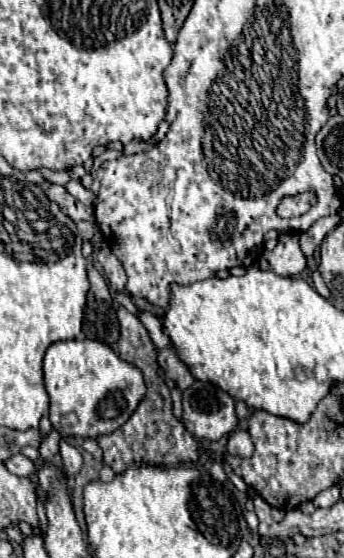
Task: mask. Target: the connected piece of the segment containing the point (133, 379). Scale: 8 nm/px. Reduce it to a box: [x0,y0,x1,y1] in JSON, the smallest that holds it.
[43,339,145,439]

